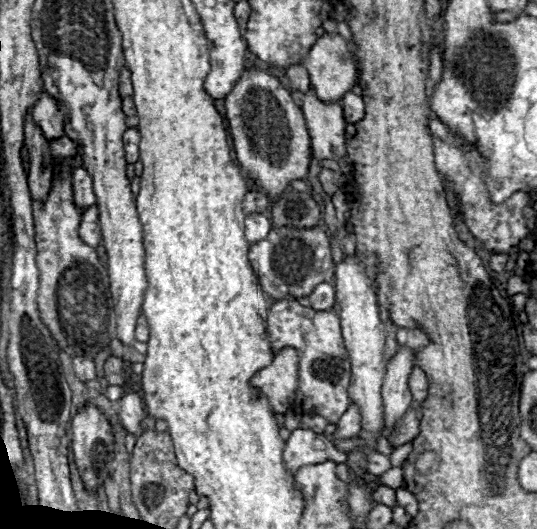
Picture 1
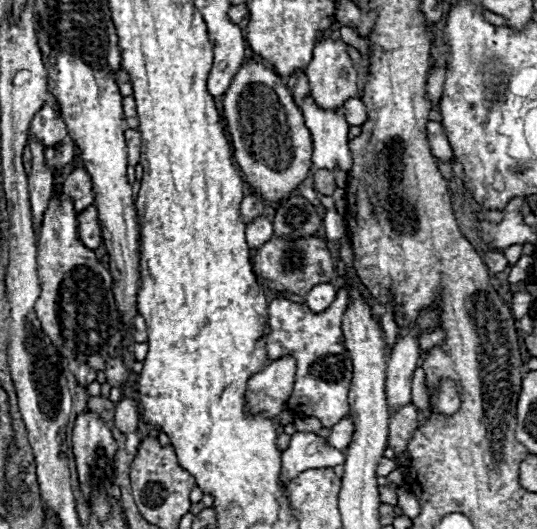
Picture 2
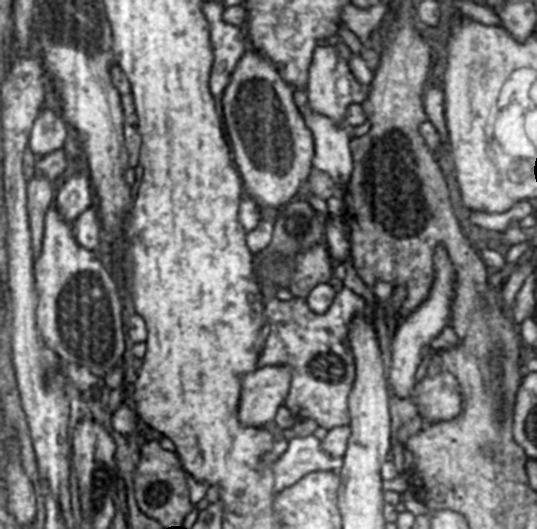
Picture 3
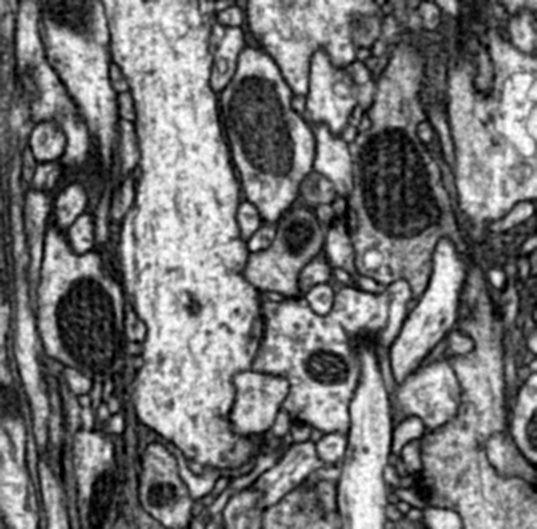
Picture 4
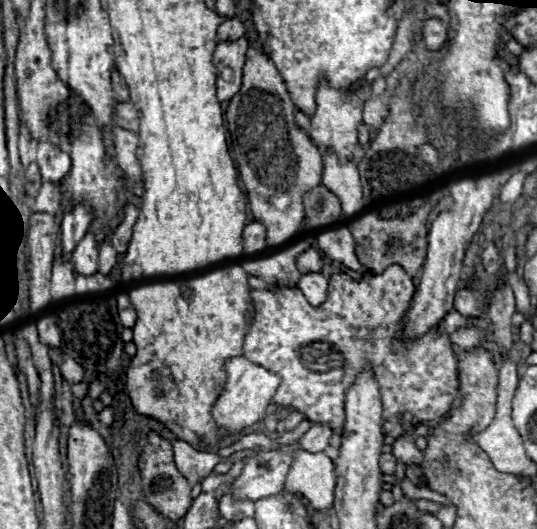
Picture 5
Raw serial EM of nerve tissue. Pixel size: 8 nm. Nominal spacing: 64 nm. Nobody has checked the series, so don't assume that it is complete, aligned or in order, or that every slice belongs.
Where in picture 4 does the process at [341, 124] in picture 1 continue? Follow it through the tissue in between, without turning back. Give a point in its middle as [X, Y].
[333, 159]

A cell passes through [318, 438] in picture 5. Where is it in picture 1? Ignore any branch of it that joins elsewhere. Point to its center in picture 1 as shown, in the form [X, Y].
[348, 428]

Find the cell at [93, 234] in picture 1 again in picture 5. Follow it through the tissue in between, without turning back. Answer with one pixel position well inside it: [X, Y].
[85, 259]

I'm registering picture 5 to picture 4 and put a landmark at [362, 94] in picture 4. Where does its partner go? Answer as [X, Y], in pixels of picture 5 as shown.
[368, 108]

